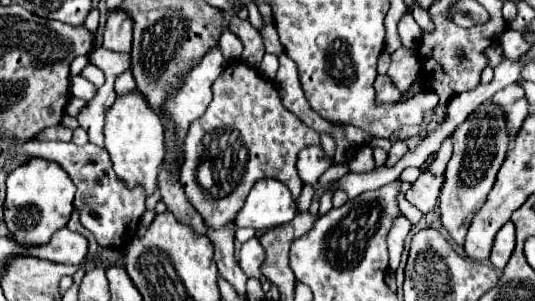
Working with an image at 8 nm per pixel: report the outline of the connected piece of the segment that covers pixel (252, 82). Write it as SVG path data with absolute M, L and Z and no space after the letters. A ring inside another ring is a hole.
M229 63L213 81L211 89L213 101L209 103L205 115L199 121L193 121L187 133L183 147L185 161L181 165L181 185L203 221L211 229L221 229L235 221L249 189L261 177L275 177L283 181L291 189L293 197L297 197L303 187L303 181L299 181L295 169L297 153L307 145L319 145L319 133L281 105L281 97L273 81L261 77L259 71L245 63ZM205 143L221 143L221 151L217 151L217 145L209 145L215 177L211 189L203 189L195 179L197 167L205 157Z

